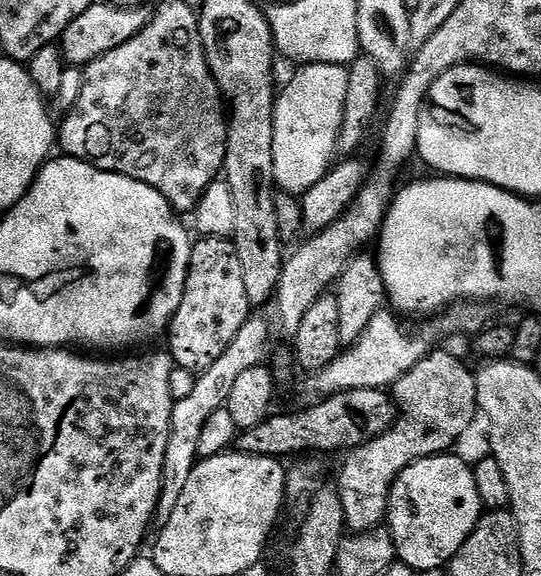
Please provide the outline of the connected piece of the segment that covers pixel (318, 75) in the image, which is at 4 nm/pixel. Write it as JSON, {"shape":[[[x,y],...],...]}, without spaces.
{"shape":[[[307,63],[290,79],[290,84],[286,88],[281,88],[280,94],[274,100],[274,182],[279,192],[295,197],[301,196],[302,192],[312,189],[312,185],[316,185],[316,181],[320,181],[326,176],[326,172],[330,170],[335,162],[334,155],[339,154],[338,149],[338,134],[342,129],[344,121],[344,103],[348,97],[348,77],[349,70],[340,65],[332,65],[331,63]]]}

